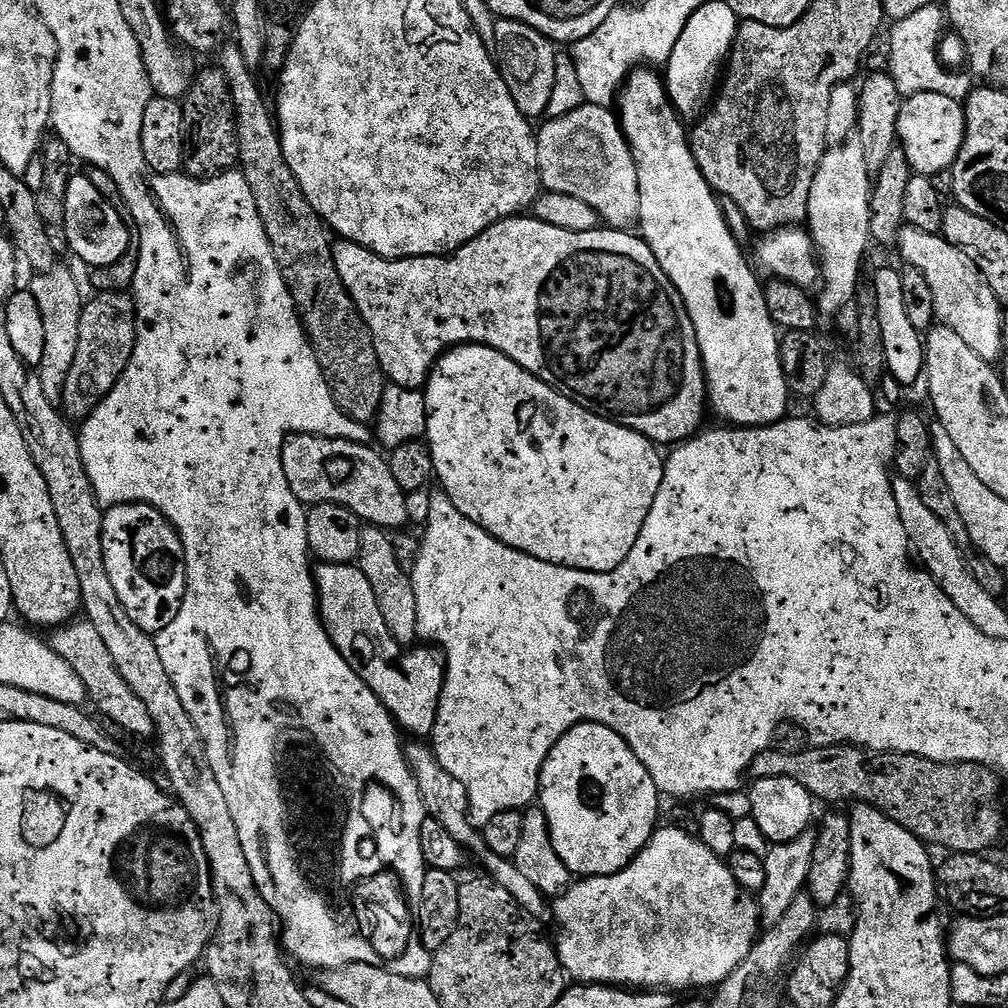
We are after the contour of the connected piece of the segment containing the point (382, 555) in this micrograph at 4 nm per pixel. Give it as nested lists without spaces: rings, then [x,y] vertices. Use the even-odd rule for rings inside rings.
[[[375,526],[365,527],[362,531],[358,567],[366,574],[366,582],[370,582],[370,590],[374,590],[374,598],[378,598],[378,610],[382,610],[382,618],[386,618],[386,630],[402,645],[412,646],[418,637],[418,598],[414,598],[414,586],[409,569],[400,565],[396,557],[396,548],[387,531]]]

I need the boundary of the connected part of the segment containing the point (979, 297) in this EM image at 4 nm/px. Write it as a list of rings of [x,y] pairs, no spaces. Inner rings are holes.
[[[903,227],[900,230],[898,249],[903,262],[909,268],[916,268],[926,278],[934,294],[934,310],[937,321],[954,330],[978,358],[996,362],[1004,348],[1004,316],[1002,305],[994,290],[984,281],[984,275],[976,269],[966,253],[955,248],[943,235]]]

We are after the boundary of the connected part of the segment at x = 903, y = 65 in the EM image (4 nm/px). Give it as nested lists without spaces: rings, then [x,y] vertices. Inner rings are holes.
[[[939,3],[922,6],[910,18],[902,18],[891,25],[892,33],[888,36],[887,71],[894,74],[894,86],[900,88],[901,97],[914,94],[946,94],[946,98],[954,98],[961,102],[967,100],[969,89],[951,88],[948,84],[960,84],[964,76],[960,72],[951,72],[940,65],[940,35],[946,29],[946,13]],[[928,80],[928,84],[924,84]],[[948,83],[948,84],[947,84]]]

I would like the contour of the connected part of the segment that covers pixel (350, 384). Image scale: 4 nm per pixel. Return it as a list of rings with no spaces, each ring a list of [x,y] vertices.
[[[234,42],[225,43],[218,53],[218,67],[226,74],[226,82],[230,86],[232,95],[232,110],[238,134],[238,161],[239,171],[243,172],[250,190],[254,194],[254,202],[258,206],[258,214],[264,223],[266,238],[270,238],[270,246],[274,250],[274,258],[282,270],[282,278],[290,290],[296,303],[296,313],[304,324],[304,330],[312,342],[312,349],[322,366],[322,374],[330,386],[330,394],[344,413],[354,418],[360,424],[371,425],[380,412],[380,403],[384,397],[386,377],[380,363],[378,354],[374,350],[374,342],[366,322],[358,314],[338,270],[334,266],[332,246],[333,237],[330,229],[320,215],[310,206],[310,202],[302,194],[298,186],[298,178],[294,178],[294,170],[286,162],[286,154],[282,150],[282,142],[278,131],[277,121],[274,119],[273,109],[264,101],[260,93],[260,84],[255,80],[254,70],[242,58],[242,50]]]

